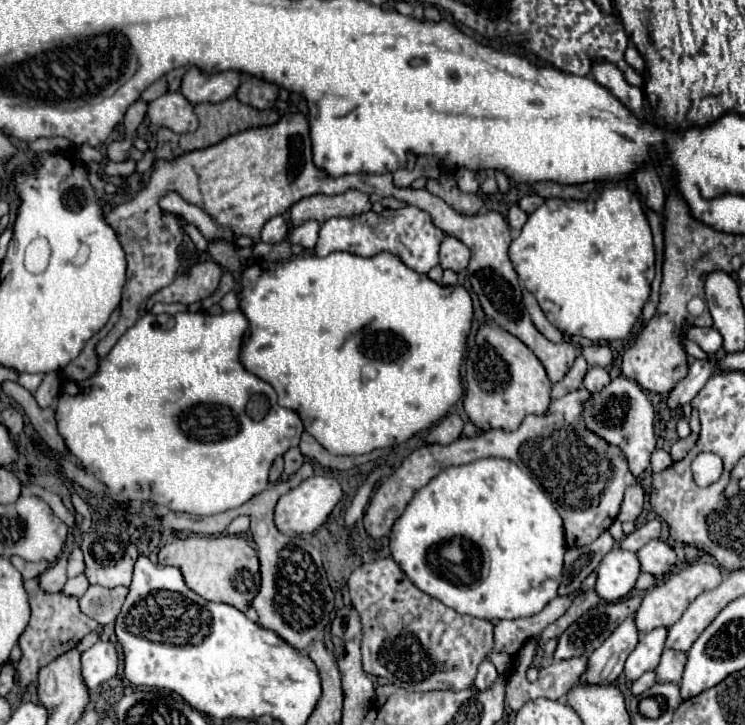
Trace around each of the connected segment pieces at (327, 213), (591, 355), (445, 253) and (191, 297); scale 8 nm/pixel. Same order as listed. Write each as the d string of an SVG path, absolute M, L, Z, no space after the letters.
M348 189L340 195L310 195L300 199L290 207L290 219L294 225L302 225L308 219L316 219L318 223L338 217L338 215L360 215L370 211L372 203L366 193Z
M586 345L580 349L590 367L608 367L612 363L612 349L608 345Z
M444 237L442 245L440 245L440 265L442 269L454 269L454 271L462 271L468 267L470 261L470 249L458 241L456 237Z
M214 261L196 263L192 269L180 273L172 281L170 285L172 297L176 303L184 303L184 305L202 301L218 289L220 279L222 279L222 269L218 263Z

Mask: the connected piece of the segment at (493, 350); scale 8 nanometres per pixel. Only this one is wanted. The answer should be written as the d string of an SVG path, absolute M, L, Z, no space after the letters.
M482 325L478 333L470 339L468 351L466 351L466 381L468 391L464 397L464 409L470 417L470 421L480 431L490 429L502 429L502 431L516 431L526 415L544 415L550 407L550 391L552 383L548 381L544 365L538 361L538 357L514 335L494 327L494 325Z

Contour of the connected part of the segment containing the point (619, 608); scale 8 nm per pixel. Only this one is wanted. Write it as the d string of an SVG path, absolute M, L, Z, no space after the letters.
M626 597L618 603L600 603L582 615L576 623L572 623L560 637L558 647L554 651L554 659L572 659L572 657L588 657L594 649L598 649L612 631L634 611L640 607L642 597Z

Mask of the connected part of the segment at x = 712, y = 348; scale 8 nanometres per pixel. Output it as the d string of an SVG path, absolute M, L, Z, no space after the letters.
M688 327L686 335L688 335L688 339L696 341L710 355L720 351L722 337L720 337L720 331L716 327L708 327L708 329L706 327Z

